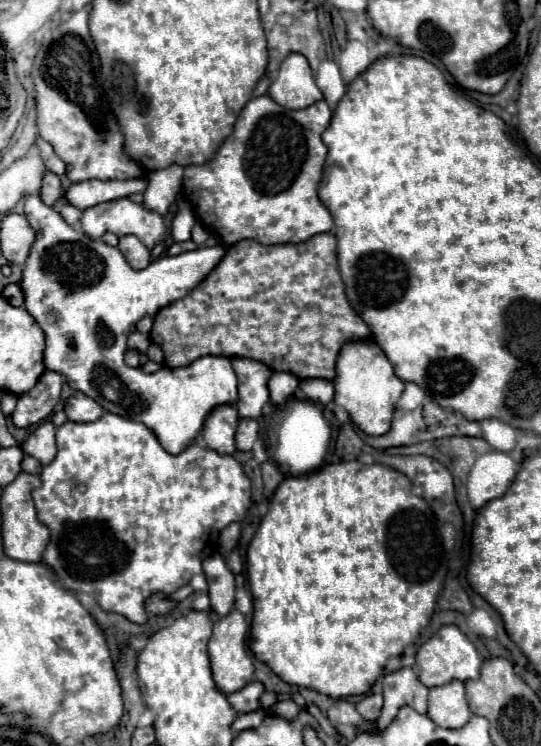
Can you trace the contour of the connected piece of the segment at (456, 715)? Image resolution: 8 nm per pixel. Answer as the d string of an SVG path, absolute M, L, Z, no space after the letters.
M454 680L450 684L430 688L428 692L428 718L440 728L462 728L472 712L466 702L464 684Z

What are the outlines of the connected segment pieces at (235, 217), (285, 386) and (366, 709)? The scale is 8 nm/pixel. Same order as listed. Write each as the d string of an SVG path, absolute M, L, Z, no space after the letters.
M268 94L266 96L258 96L258 98L252 98L240 112L236 124L234 124L234 132L224 140L224 144L218 148L216 152L216 158L206 162L206 164L200 164L200 166L186 166L184 168L184 198L190 202L198 222L202 222L206 226L208 232L212 232L216 238L220 238L226 246L232 246L240 240L256 240L260 244L286 244L286 242L292 242L292 244L298 244L298 242L304 242L308 238L312 238L314 234L322 234L322 232L330 232L334 222L332 222L332 216L328 212L328 208L318 200L318 182L322 178L322 166L324 166L324 158L326 158L326 146L322 144L322 132L326 130L326 126L330 124L330 118L332 118L332 110L328 108L328 104L324 100L308 106L308 108L302 108L302 110L288 110L288 108L282 108L280 104L276 104Z
M274 372L268 380L268 392L272 404L284 404L284 400L298 388L296 376L288 376L288 372Z
M368 694L368 696L364 696L358 704L356 704L356 710L358 710L358 714L364 718L364 720L368 720L368 722L374 722L374 720L378 720L378 716L380 716L380 710L382 710L382 694Z

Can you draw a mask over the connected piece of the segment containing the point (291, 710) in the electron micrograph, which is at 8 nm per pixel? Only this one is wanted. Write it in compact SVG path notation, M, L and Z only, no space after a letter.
M284 700L284 702L278 702L278 704L272 706L272 712L274 712L274 714L278 714L278 716L288 716L288 720L296 718L296 712L298 712L298 710L300 710L300 708L298 708L292 700Z

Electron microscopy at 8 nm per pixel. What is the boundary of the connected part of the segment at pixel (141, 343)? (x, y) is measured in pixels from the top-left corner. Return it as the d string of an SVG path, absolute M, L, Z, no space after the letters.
M132 332L128 336L128 350L136 350L136 352L146 352L150 346L150 336L142 334L142 332Z

